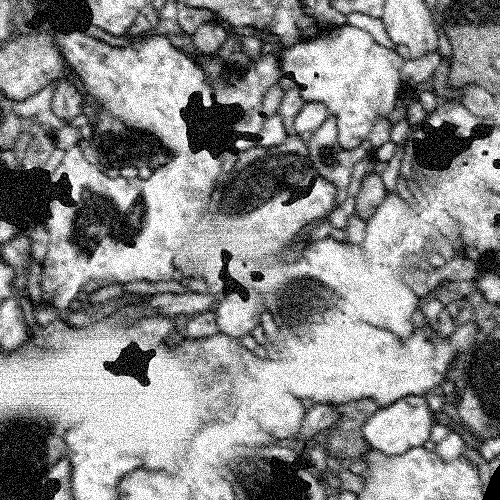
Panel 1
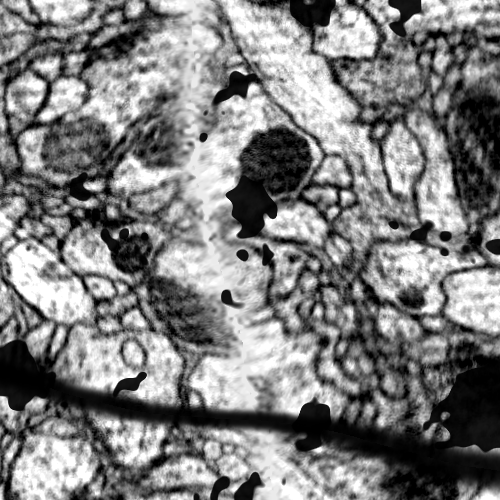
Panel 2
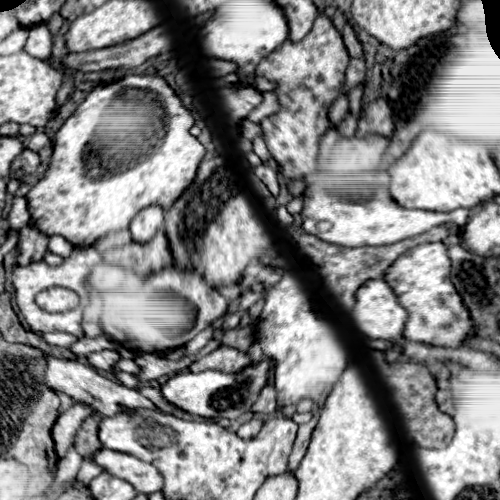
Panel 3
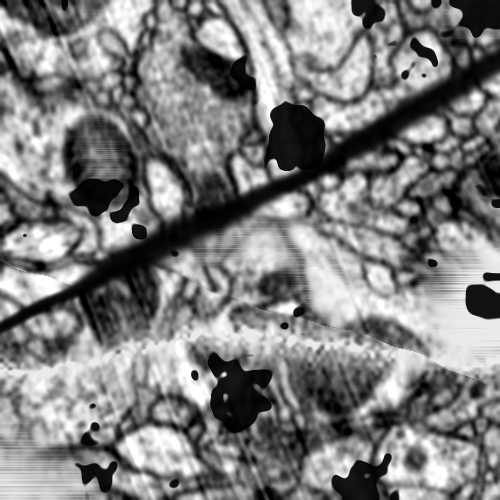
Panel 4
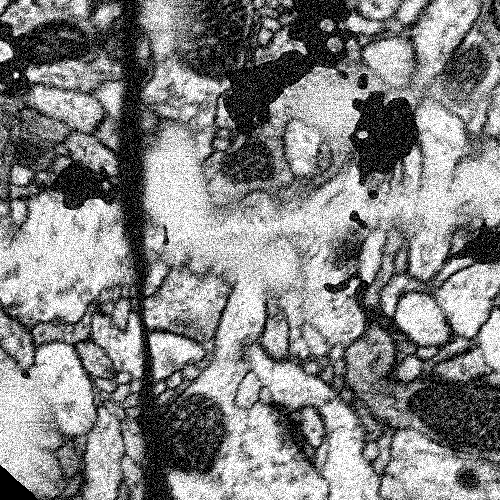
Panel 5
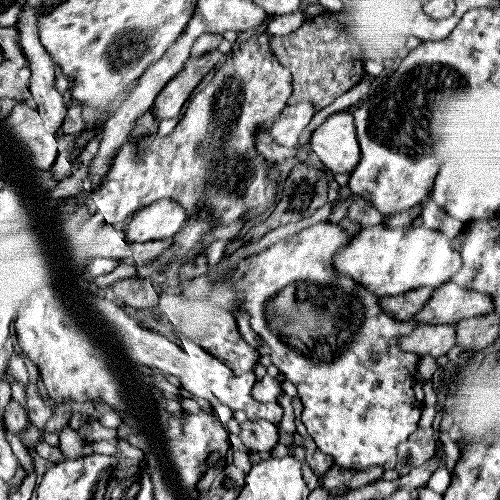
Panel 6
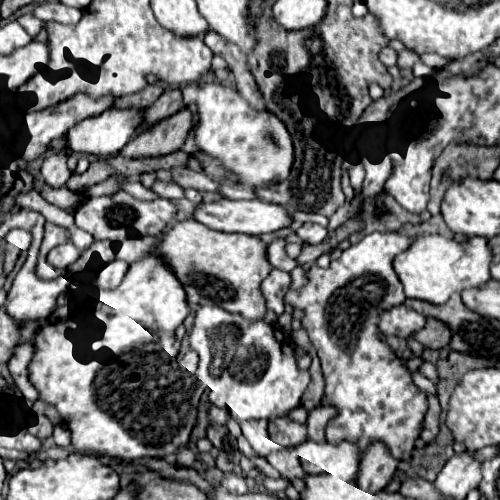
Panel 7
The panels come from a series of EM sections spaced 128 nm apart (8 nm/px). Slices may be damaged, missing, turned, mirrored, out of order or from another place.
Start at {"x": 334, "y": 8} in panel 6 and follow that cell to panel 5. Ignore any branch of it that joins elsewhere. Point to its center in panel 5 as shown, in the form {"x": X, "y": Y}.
{"x": 357, "y": 25}

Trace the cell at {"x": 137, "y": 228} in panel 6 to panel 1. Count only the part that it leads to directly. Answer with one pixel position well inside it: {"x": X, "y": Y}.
{"x": 237, "y": 315}

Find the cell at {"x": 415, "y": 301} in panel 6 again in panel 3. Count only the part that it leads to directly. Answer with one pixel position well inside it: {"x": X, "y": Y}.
{"x": 436, "y": 75}

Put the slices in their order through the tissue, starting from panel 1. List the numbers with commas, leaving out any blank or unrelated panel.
1, 2, 3, 7, 4, 5, 6

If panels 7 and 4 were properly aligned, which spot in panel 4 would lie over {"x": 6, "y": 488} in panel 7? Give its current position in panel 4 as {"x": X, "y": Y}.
{"x": 473, "y": 456}

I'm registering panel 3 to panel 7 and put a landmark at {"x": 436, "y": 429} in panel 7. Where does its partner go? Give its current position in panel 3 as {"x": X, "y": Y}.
{"x": 347, "y": 6}

